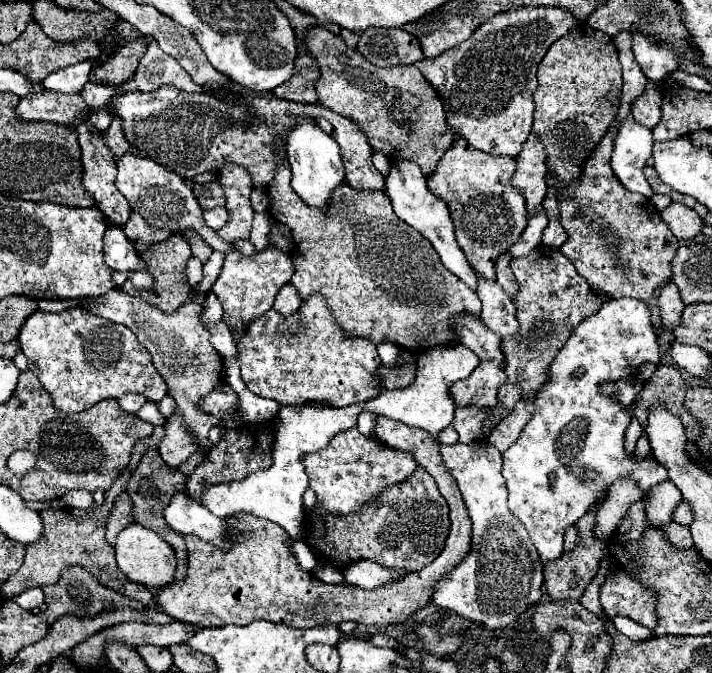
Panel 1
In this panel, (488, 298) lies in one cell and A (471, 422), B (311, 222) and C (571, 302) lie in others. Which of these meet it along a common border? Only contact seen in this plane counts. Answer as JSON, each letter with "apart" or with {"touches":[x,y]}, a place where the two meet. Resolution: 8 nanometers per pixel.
{"A":"apart","B":{"touches":[481,303]},"C":{"touches":[519,323]}}

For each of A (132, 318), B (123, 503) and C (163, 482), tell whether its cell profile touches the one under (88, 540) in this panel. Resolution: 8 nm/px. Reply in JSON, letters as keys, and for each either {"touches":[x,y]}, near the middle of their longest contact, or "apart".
{"A":{"touches":[163,436]},"B":{"touches":[107,521]},"C":{"touches":[137,466]}}

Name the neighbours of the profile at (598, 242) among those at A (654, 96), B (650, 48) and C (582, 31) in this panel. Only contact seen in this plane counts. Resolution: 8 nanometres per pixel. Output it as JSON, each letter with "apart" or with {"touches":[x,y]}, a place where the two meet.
{"A":{"touches":[636,97]},"B":{"touches":[635,59]},"C":{"touches":[593,148]}}

